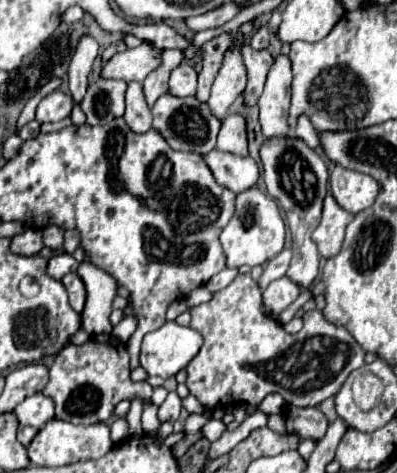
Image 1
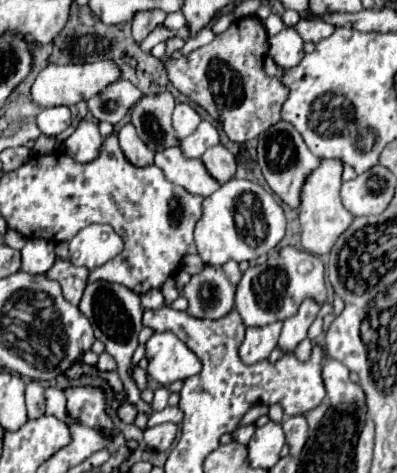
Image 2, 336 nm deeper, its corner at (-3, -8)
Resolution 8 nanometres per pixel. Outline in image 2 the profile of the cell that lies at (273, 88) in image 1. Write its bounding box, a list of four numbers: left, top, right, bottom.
[268,30,304,70]

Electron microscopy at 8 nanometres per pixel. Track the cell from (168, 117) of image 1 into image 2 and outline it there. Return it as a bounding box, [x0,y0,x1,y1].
[132,92,180,152]

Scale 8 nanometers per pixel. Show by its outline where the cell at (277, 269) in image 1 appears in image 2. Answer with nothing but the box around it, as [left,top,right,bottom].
[236,246,326,326]

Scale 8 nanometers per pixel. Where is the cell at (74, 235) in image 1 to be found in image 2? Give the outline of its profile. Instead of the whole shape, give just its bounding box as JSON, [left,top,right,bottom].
[70,224,122,270]

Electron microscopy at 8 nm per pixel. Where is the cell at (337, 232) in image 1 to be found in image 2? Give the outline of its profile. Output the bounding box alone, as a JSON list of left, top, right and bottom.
[300,160,354,256]

